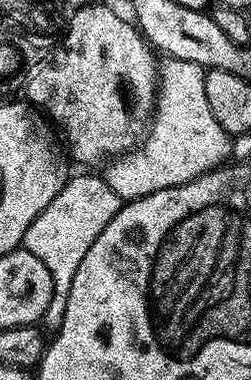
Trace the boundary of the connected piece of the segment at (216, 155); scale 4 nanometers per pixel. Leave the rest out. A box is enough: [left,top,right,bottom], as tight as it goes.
[102,58,232,201]

